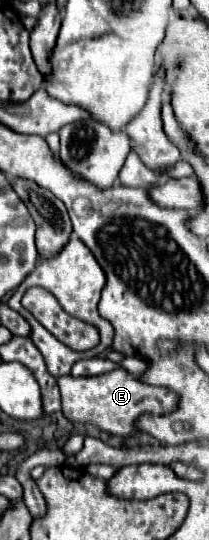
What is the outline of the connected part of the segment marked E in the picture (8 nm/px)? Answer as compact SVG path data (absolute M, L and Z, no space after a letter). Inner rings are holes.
M117 368L113 372L93 376L93 378L73 378L61 376L57 380L61 390L63 414L75 424L93 424L109 434L127 438L135 436L135 422L143 414L169 414L177 408L177 394L173 390L151 386L141 382L137 376L129 374L125 368Z

